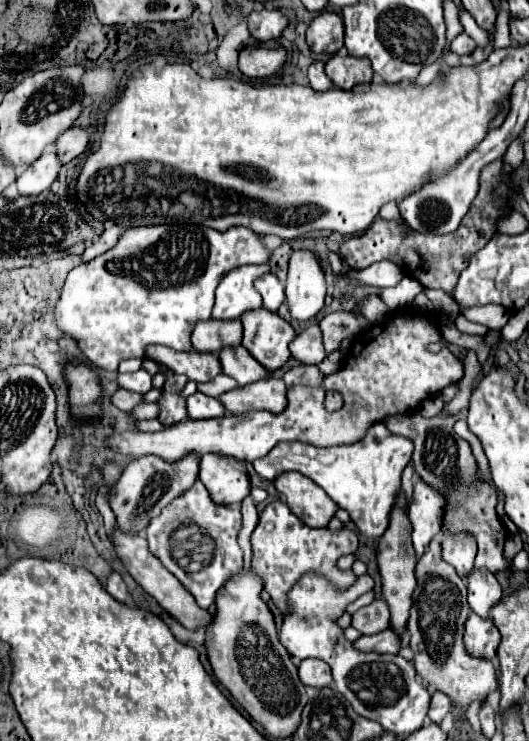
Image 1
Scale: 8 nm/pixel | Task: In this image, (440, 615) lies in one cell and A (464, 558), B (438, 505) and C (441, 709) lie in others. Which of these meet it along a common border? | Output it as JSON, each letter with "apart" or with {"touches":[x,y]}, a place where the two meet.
{"A":{"touches":[447,561]},"B":{"touches":[427,546]},"C":{"touches":[447,695]}}

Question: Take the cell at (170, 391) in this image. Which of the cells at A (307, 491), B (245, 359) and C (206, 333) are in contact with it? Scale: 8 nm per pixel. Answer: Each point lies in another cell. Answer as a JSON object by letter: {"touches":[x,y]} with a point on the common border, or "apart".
{"A":"apart","B":"apart","C":"apart"}

